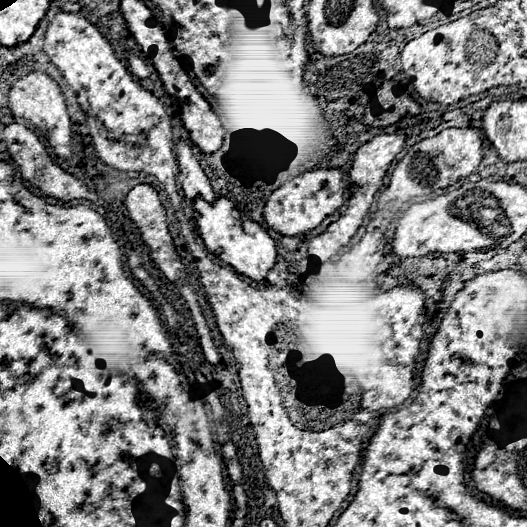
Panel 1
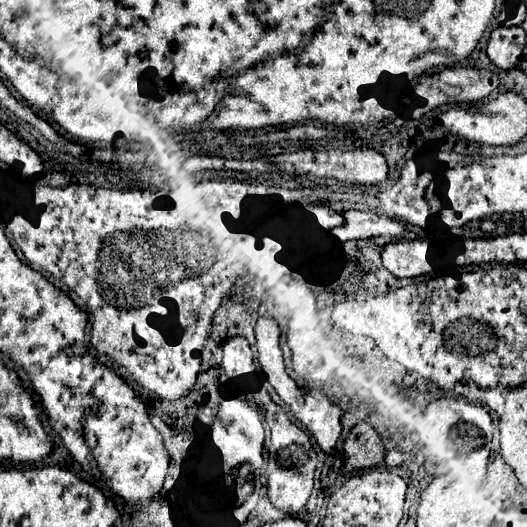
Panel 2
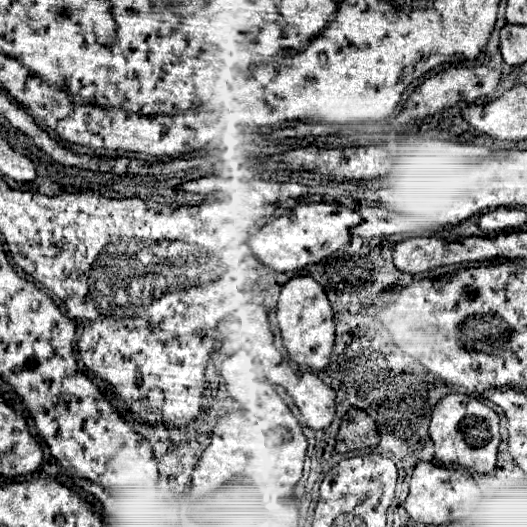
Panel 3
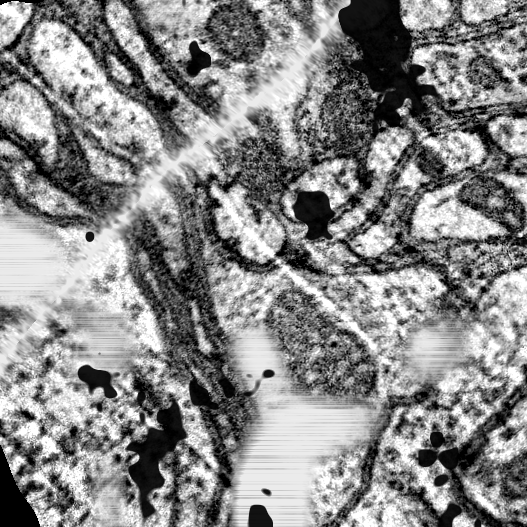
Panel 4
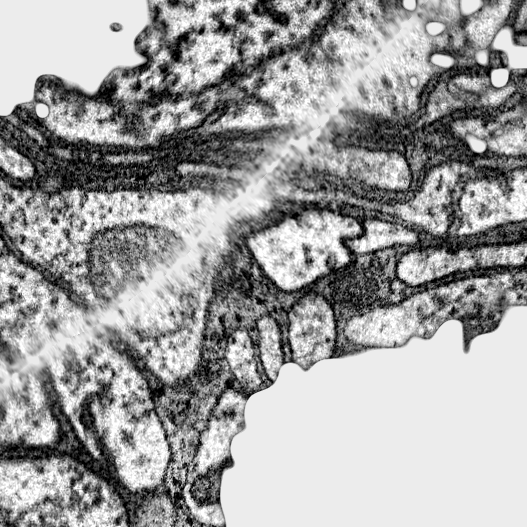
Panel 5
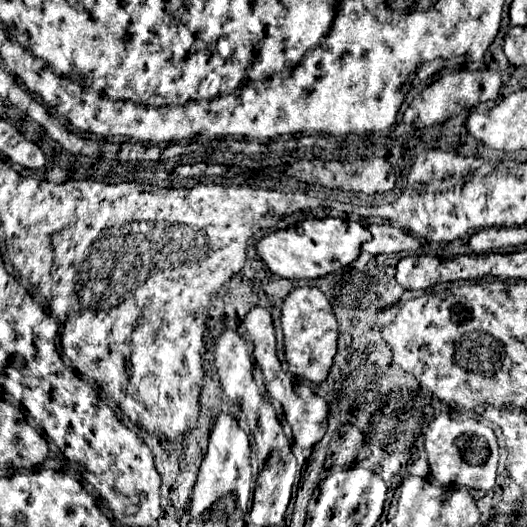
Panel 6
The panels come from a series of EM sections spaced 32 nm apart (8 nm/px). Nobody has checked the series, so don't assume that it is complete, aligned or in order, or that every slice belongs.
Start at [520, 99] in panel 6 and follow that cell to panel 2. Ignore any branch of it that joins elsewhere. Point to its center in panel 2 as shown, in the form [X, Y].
[500, 122]

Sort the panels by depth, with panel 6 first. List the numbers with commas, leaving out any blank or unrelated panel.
6, 3, 4, 1, 2, 5

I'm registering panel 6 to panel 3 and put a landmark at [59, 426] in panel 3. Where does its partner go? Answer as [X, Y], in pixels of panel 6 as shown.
[59, 419]

